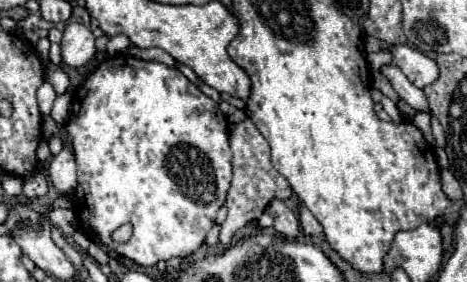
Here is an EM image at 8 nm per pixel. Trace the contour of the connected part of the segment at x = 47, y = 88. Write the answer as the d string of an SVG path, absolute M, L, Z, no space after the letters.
M45 81L45 83L39 87L39 91L37 91L37 101L39 101L39 107L41 107L43 117L49 117L49 115L51 115L51 107L53 107L55 97L57 97L57 93L55 93L53 85Z

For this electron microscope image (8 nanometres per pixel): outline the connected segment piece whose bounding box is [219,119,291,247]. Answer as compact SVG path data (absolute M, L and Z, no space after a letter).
M245 119L235 125L231 131L231 151L233 151L233 183L227 193L227 219L223 223L219 243L221 247L229 247L237 229L257 221L271 199L287 199L291 195L287 179L271 165L269 161L269 143L259 133L251 119Z

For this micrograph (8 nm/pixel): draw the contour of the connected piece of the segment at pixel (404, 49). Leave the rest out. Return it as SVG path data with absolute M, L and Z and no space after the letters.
M393 45L391 53L393 53L393 63L407 75L407 79L415 87L423 89L437 81L439 67L431 57L411 49L409 45Z

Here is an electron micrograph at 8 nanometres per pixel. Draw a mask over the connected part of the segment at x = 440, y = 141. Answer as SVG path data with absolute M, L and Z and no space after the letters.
M431 115L431 127L433 127L433 137L436 147L444 148L446 145L445 131L443 131L443 127L441 127L441 123L437 121L435 115Z

